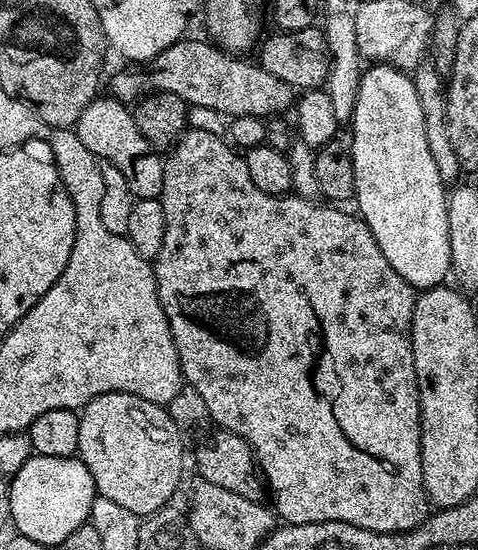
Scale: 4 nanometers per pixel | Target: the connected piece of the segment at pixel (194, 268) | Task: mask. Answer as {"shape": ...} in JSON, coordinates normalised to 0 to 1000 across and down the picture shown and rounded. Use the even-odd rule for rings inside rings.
{"shape":[[[393,233],[391,240],[374,251],[374,256],[347,280],[341,296],[341,382],[345,384],[345,442],[337,442],[337,456],[320,471],[320,495],[328,529],[333,531],[333,549],[349,575],[349,585],[362,609],[362,624],[370,631],[374,647],[374,665],[383,676],[383,691],[427,725],[435,740],[435,755],[444,767],[462,780],[477,780],[504,798],[521,805],[521,813],[533,822],[538,851],[563,891],[563,904],[569,904],[571,924],[598,953],[628,955],[630,951],[672,951],[674,947],[711,947],[713,951],[738,951],[738,958],[764,958],[772,965],[797,965],[799,969],[845,969],[858,962],[870,962],[879,951],[897,936],[897,913],[893,896],[885,891],[885,844],[881,842],[881,740],[877,738],[877,698],[868,680],[868,647],[864,645],[864,624],[860,622],[864,573],[868,571],[868,544],[872,527],[831,493],[814,485],[814,471],[789,449],[789,435],[772,420],[772,413],[762,405],[757,395],[741,385],[724,387],[724,378],[703,376],[692,369],[674,369],[659,362],[621,358],[615,355],[586,355],[582,351],[556,351],[546,347],[521,325],[521,304],[515,291],[464,247],[439,244],[435,238]]]}

